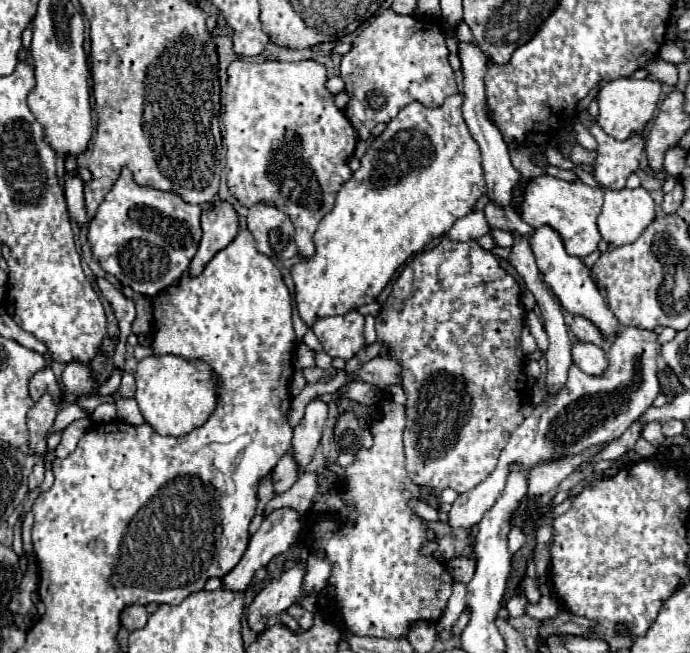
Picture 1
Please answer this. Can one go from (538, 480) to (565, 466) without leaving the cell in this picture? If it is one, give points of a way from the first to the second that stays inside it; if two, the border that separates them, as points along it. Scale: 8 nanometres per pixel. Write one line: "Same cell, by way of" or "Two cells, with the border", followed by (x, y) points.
Same cell, by way of (552, 473)

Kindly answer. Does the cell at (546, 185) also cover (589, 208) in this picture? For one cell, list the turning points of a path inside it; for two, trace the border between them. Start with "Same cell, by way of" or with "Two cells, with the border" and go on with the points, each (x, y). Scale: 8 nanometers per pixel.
Same cell, by way of (567, 204)

